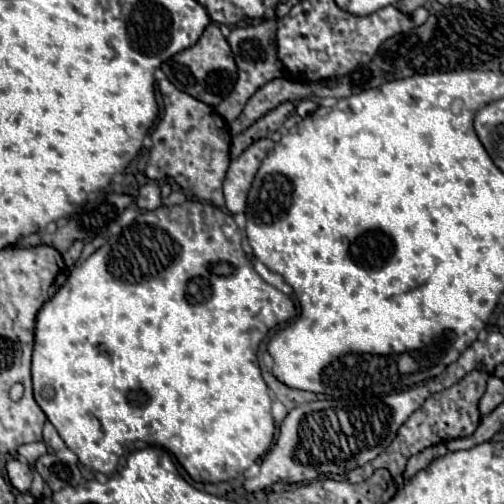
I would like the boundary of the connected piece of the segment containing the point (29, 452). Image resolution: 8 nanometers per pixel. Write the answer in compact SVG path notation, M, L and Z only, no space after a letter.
M29 443L29 445L21 445L21 447L17 449L17 453L19 453L19 457L27 459L29 463L35 463L35 459L37 459L39 455L47 453L47 445L45 445L45 443Z

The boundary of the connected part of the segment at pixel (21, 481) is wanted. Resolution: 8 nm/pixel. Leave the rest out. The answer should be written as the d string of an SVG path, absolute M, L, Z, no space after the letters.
M11 459L7 463L7 477L11 481L11 485L21 491L21 493L27 493L31 489L31 479L33 479L33 471L29 467L27 461L23 459Z

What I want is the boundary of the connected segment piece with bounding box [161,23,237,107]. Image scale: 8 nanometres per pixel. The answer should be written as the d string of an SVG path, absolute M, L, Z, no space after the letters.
M211 23L205 33L201 35L201 39L177 53L175 57L171 57L169 61L165 61L161 65L163 73L167 75L167 79L183 93L189 93L191 97L211 105L211 107L217 107L233 89L235 85L235 79L237 79L237 67L235 67L235 61L233 61L233 55L231 55L231 49L229 49L229 43L227 39L221 35L219 27L215 23Z

